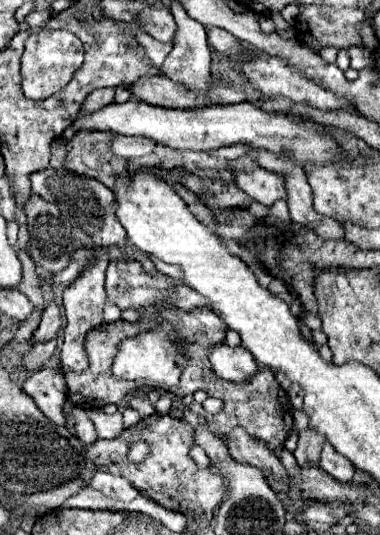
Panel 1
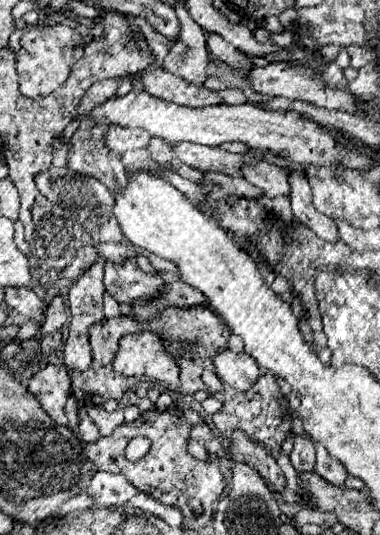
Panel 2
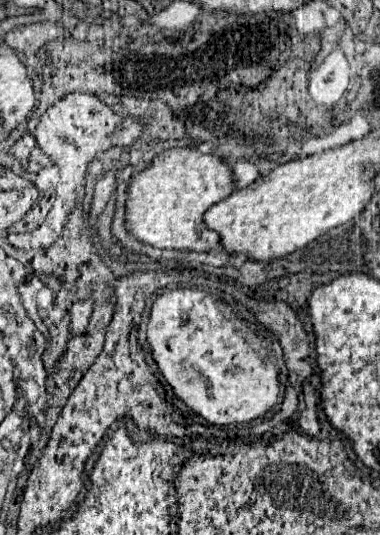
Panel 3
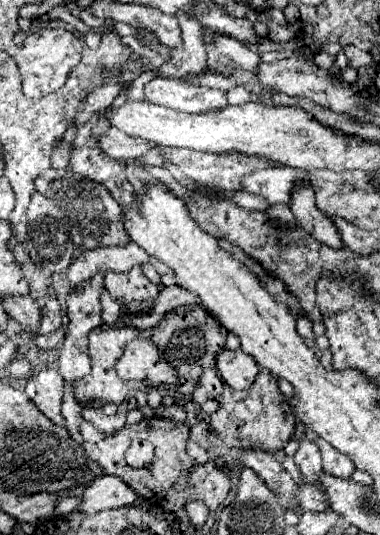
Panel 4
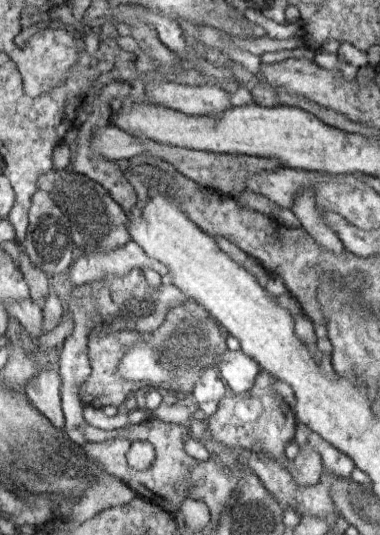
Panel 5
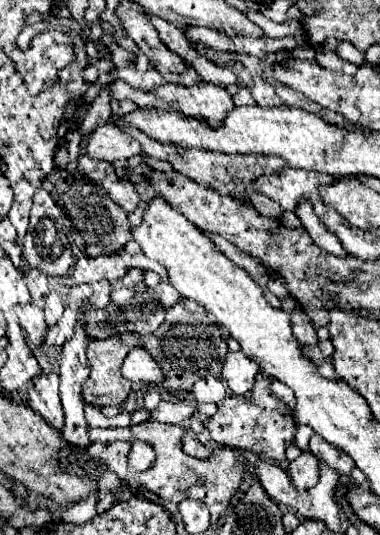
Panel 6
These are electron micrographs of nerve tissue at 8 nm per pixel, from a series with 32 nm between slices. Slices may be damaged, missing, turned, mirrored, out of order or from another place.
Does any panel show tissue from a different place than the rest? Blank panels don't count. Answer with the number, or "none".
3

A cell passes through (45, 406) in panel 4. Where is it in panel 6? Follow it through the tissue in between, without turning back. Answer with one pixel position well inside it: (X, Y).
(44, 396)

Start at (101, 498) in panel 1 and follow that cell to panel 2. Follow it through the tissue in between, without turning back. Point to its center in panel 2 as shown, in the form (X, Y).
(83, 501)

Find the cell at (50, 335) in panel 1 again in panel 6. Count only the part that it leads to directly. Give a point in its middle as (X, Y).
(54, 307)

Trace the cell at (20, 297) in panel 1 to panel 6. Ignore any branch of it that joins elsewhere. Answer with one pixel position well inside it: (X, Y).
(32, 318)

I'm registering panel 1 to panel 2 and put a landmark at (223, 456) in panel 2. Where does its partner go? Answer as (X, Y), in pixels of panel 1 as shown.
(224, 459)

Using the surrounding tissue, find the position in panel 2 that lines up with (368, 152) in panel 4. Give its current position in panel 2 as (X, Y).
(365, 152)

